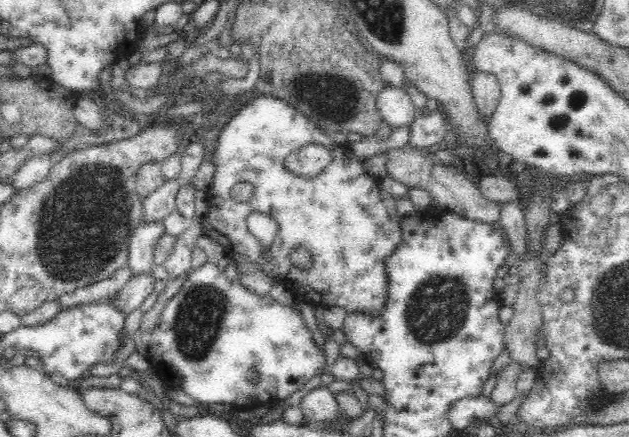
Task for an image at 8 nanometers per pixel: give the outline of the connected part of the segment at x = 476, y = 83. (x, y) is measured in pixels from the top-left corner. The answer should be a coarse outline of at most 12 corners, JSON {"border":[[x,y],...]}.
{"border":[[476,71],[470,84],[479,112],[489,121],[500,102],[495,75]]}

